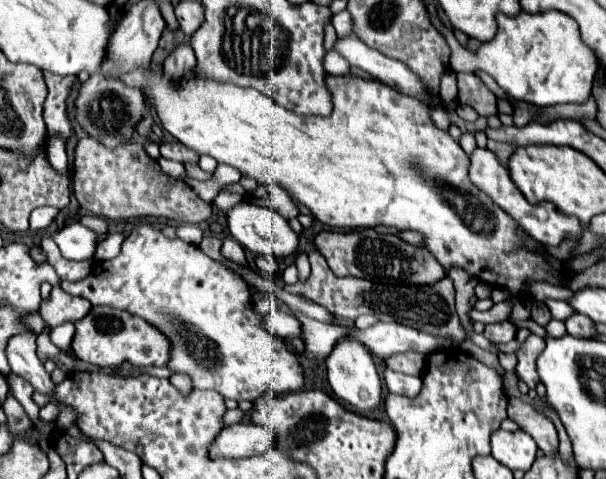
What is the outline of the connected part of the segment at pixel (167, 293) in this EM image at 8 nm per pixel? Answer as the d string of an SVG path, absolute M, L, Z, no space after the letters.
M142 224L130 232L130 236L122 242L122 252L106 262L96 262L90 276L82 282L62 282L60 284L68 294L86 298L92 306L110 306L118 310L126 310L134 316L144 318L152 326L158 326L170 342L174 342L172 358L168 368L176 372L184 372L192 378L194 388L216 390L224 398L254 400L264 392L272 390L276 394L296 392L304 386L304 372L294 354L288 352L282 340L272 338L264 326L262 314L250 310L250 292L248 284L226 270L222 264L208 258L198 246L184 244L182 240L168 240L160 230L150 224Z

